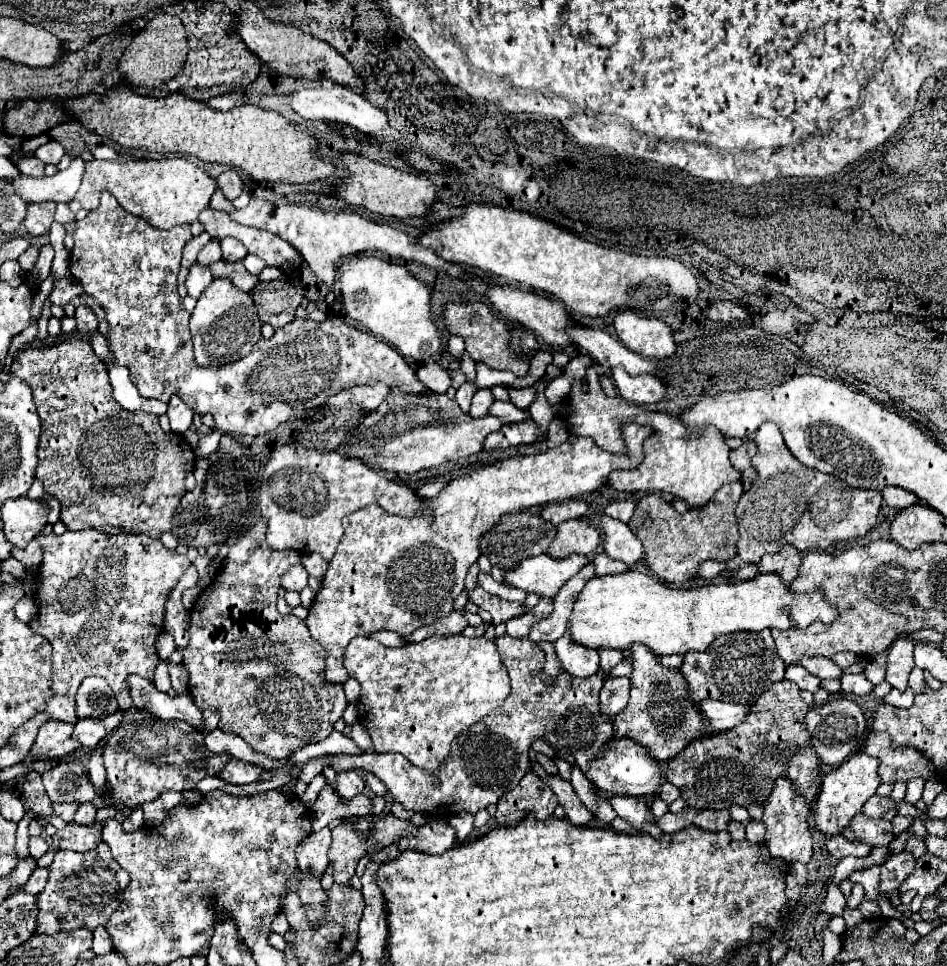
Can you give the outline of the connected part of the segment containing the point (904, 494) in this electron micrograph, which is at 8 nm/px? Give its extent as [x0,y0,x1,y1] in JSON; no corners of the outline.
[883,486,919,510]

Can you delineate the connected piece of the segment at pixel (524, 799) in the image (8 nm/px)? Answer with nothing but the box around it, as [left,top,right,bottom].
[495,772,557,826]

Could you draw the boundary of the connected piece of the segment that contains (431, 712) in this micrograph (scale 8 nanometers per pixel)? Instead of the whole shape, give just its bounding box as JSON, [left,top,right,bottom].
[345,636,509,770]

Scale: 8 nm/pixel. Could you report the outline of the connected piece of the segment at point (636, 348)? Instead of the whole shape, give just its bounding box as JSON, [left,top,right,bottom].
[613,310,675,358]

